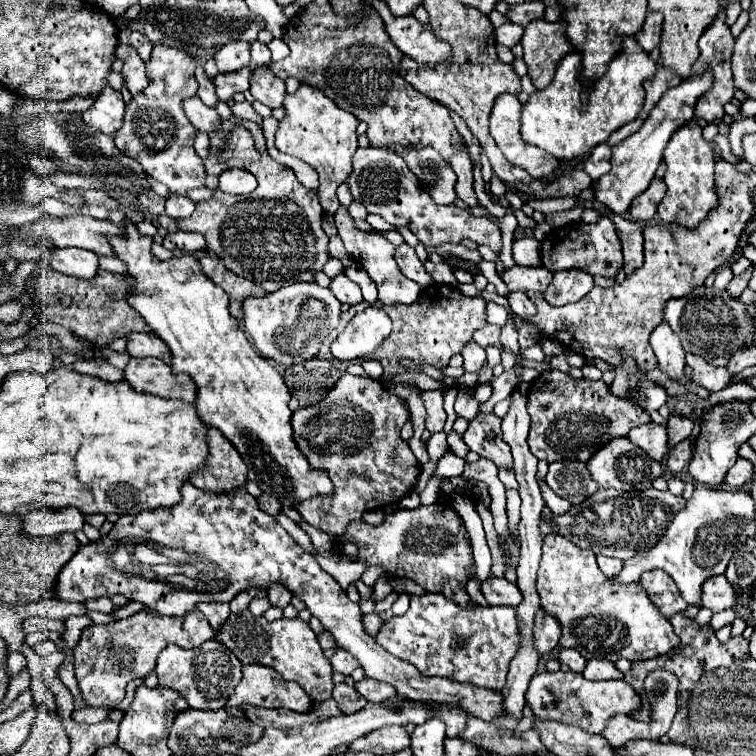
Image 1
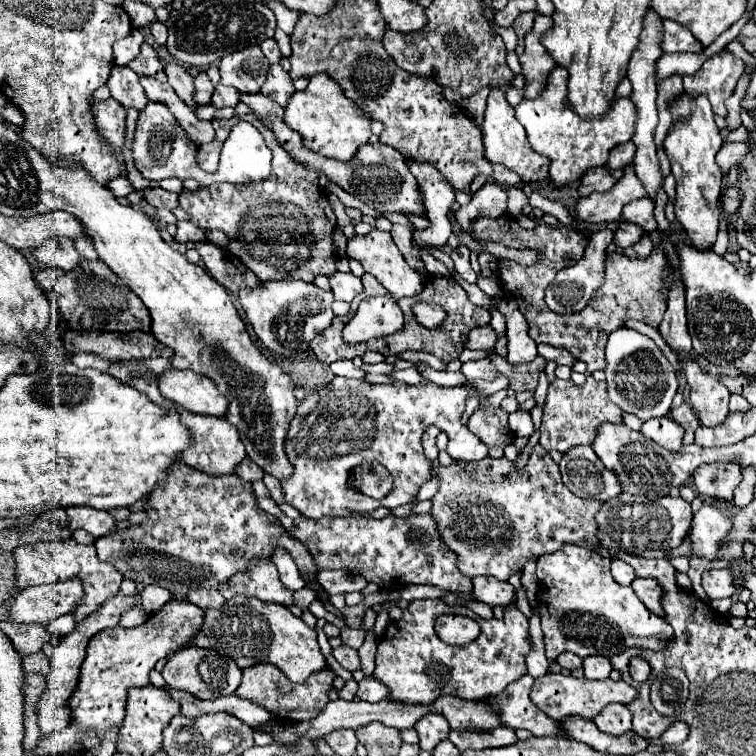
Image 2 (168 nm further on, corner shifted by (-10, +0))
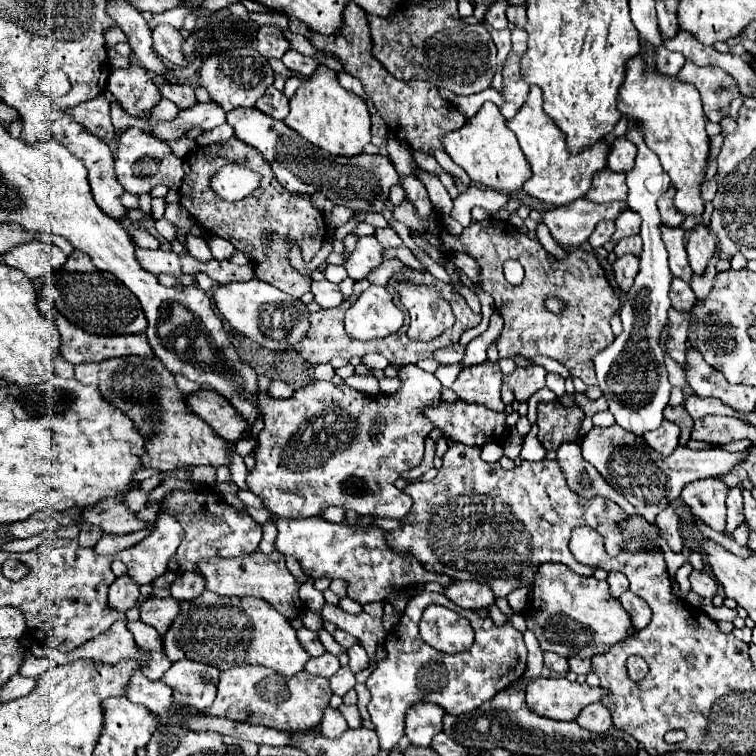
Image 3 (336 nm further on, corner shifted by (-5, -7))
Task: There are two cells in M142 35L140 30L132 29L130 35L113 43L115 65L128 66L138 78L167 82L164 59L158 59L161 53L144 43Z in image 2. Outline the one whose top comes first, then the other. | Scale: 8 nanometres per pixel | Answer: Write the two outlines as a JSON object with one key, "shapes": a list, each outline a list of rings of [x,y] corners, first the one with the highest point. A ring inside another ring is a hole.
{"shapes":[[[[132,29],[130,35],[113,43],[113,59],[115,65],[127,66],[135,56],[139,55],[144,36],[140,30]]],[[[143,42],[139,55],[135,56],[135,59],[132,59],[127,66],[138,75],[138,78],[151,78],[167,82],[167,75],[164,72],[164,59],[161,61],[158,59],[160,55],[160,52]]]]}

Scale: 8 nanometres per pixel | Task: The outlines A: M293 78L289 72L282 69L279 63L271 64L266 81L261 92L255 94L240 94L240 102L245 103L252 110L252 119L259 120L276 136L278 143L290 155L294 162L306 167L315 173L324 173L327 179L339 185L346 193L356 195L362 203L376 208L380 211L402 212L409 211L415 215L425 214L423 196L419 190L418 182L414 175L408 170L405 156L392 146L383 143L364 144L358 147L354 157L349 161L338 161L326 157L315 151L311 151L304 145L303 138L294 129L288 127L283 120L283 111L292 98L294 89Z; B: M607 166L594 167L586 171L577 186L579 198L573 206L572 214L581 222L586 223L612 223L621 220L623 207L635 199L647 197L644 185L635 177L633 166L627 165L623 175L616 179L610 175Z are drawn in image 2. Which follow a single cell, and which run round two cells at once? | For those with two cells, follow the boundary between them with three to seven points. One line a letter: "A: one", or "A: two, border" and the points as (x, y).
A: two, border (260, 92), (272, 99), (284, 108)
B: two, border (617, 179), (609, 189), (603, 192), (591, 192), (587, 195), (579, 196)

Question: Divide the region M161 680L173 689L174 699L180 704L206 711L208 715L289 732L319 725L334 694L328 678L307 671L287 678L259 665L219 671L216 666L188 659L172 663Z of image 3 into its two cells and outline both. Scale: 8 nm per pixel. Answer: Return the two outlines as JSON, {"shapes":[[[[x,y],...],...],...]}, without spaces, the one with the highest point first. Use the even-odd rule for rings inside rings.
{"shapes":[[[[182,659],[172,663],[161,680],[173,689],[176,702],[207,711],[217,696],[220,675],[216,666]]],[[[244,665],[221,671],[217,696],[206,713],[293,732],[319,725],[333,694],[329,679],[324,676],[302,671],[287,678],[267,667]]]]}

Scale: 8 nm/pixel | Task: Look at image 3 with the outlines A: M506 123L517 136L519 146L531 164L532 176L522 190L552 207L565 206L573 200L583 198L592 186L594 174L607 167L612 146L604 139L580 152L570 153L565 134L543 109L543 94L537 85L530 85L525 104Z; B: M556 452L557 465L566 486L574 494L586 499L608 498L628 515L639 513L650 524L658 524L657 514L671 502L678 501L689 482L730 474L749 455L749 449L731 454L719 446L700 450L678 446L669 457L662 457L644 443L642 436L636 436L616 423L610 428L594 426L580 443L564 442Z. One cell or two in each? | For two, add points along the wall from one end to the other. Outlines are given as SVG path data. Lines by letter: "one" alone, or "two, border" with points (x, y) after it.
A: one
B: two, border (580, 443), (581, 455), (637, 512)

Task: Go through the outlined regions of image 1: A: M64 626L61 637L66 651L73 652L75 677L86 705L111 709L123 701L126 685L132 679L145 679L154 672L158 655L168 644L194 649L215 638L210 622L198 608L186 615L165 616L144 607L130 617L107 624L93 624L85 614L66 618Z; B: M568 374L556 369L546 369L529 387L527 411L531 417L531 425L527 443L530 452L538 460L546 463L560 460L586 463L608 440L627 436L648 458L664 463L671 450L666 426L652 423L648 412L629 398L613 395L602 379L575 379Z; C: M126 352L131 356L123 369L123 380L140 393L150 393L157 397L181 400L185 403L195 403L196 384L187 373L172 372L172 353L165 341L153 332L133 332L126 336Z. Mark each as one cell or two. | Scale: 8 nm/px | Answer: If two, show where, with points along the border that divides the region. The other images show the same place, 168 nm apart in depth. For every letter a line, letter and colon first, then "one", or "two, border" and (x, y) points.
A: two, border (93, 624), (86, 626), (81, 631), (79, 639), (73, 646), (73, 651)
B: two, border (651, 422), (635, 426), (627, 436)
C: two, border (131, 357), (157, 357), (170, 366)

